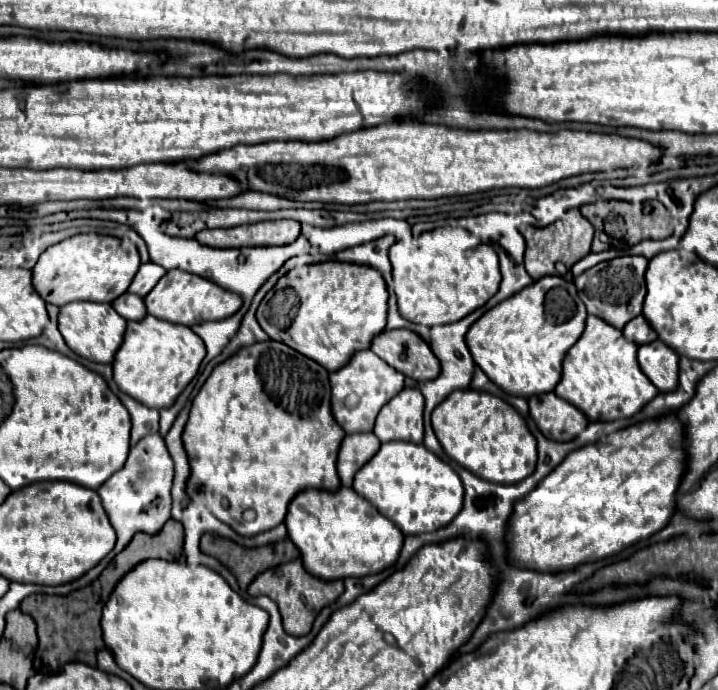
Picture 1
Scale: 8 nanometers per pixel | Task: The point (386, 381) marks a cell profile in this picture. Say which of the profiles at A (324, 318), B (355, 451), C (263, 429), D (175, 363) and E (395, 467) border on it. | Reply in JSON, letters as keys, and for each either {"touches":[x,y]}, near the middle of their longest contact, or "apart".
{"A":{"touches":[349,360]},"B":{"touches":[358,432]},"C":{"touches":[331,408]},"D":"apart","E":"apart"}

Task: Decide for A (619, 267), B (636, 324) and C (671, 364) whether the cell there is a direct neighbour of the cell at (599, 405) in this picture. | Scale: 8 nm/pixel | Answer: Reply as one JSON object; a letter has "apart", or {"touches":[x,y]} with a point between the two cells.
{"A":{"touches":[606,321]},"B":{"touches":[629,339]},"C":{"touches":[644,373]}}

